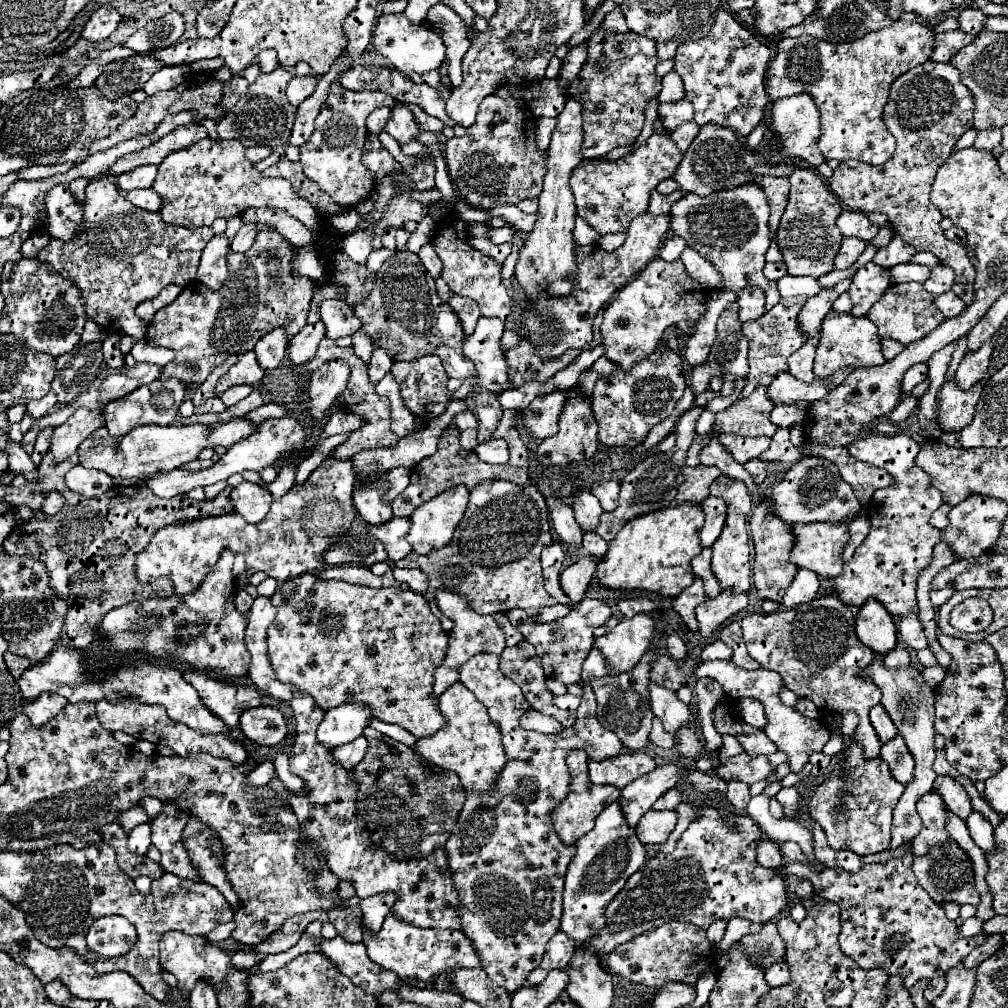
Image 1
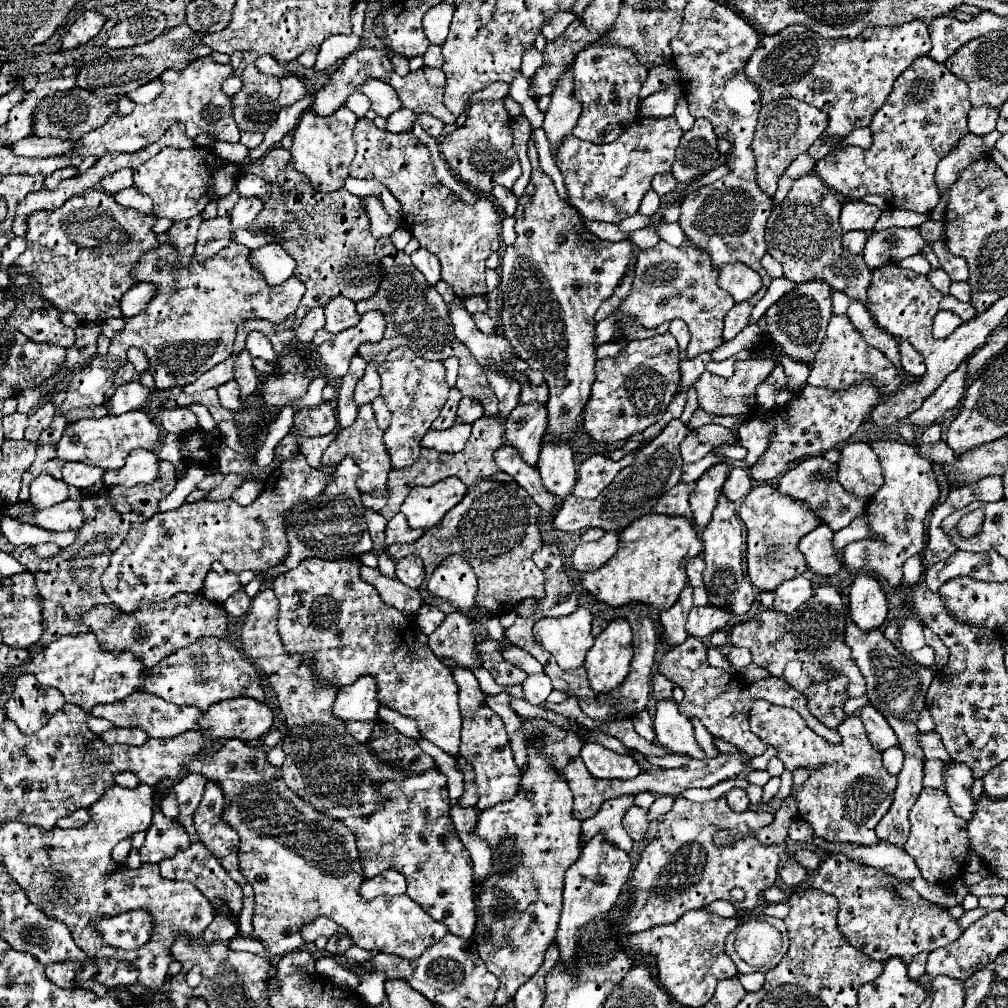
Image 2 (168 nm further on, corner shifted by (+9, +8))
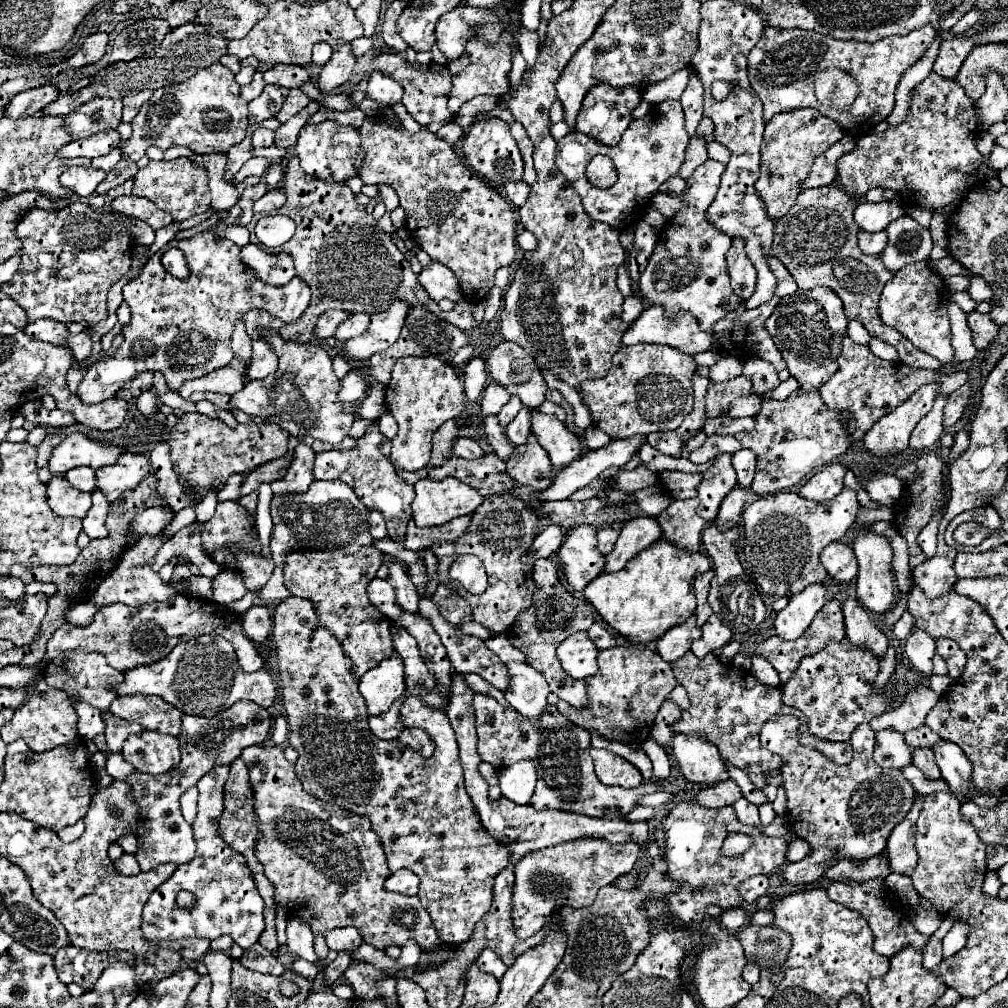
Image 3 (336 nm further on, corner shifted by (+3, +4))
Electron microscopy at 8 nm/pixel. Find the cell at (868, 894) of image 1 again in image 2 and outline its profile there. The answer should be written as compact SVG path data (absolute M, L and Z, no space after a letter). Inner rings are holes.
M843 854L827 856L825 862L821 862L813 888L833 894L839 900L839 930L851 946L879 962L899 956L909 964L915 954L947 946L963 932L947 910L933 908L905 880L889 876L877 868L861 866Z

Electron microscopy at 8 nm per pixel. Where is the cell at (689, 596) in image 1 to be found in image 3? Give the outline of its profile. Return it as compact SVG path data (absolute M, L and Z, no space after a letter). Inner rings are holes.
M691 616L687 622L673 626L669 632L665 632L657 640L657 652L667 662L673 662L673 660L681 658L691 648L691 642L699 636L701 636L701 628L697 628L697 624L693 624L693 616Z

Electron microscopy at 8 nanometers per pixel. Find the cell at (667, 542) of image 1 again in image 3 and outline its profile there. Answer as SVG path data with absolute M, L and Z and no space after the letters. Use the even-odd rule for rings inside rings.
M661 538L657 544L633 556L623 570L591 580L583 594L619 634L635 642L649 642L661 638L673 624L685 622L695 612L693 578L709 568L711 562L705 552L685 552L685 548L677 548Z

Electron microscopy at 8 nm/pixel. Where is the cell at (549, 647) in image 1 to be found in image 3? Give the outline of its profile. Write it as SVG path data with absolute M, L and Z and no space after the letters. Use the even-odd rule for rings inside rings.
M575 632L557 648L557 658L571 678L587 678L597 674L597 646L587 632Z

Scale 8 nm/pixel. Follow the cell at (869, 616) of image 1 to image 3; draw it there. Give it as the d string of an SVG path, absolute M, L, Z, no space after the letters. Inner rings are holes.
M861 530L855 536L853 552L859 562L859 572L857 572L857 598L863 604L865 610L873 614L885 614L893 606L893 574L891 574L891 546L889 542L871 532L871 530Z

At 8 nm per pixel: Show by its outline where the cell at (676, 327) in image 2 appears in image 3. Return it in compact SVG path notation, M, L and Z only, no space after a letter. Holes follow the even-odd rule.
M649 306L623 334L623 346L633 344L669 344L681 348L681 352L693 356L711 348L711 336L707 336L697 320L689 314L679 314L675 320L663 316L663 308Z

